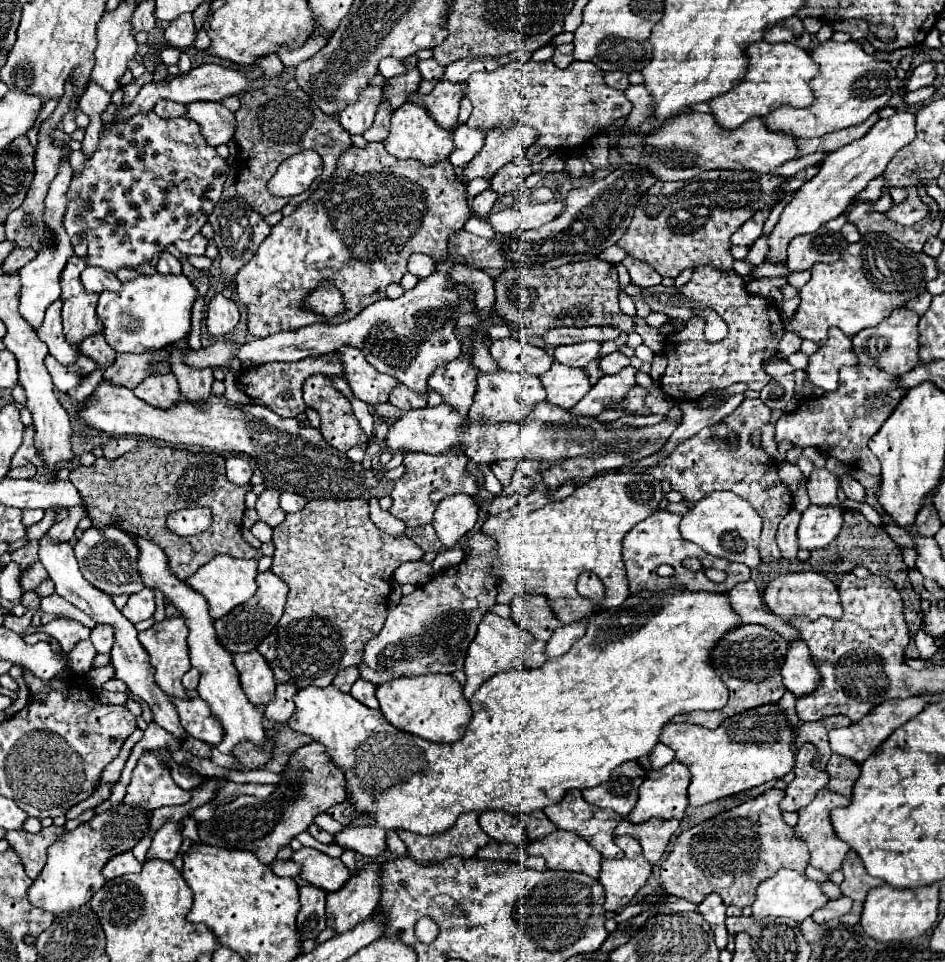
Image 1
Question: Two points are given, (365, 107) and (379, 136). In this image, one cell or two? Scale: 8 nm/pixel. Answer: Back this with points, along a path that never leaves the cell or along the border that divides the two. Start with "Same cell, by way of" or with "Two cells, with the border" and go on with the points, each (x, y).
Two cells, with the border (363, 135), (372, 126), (379, 104), (381, 103), (381, 100), (383, 98)

